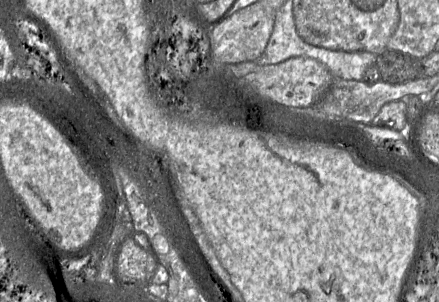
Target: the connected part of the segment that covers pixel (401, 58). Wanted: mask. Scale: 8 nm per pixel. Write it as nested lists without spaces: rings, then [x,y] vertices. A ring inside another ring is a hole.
[[[381,51],[376,56],[376,66],[385,83],[402,84],[420,77],[420,59],[400,51]]]

